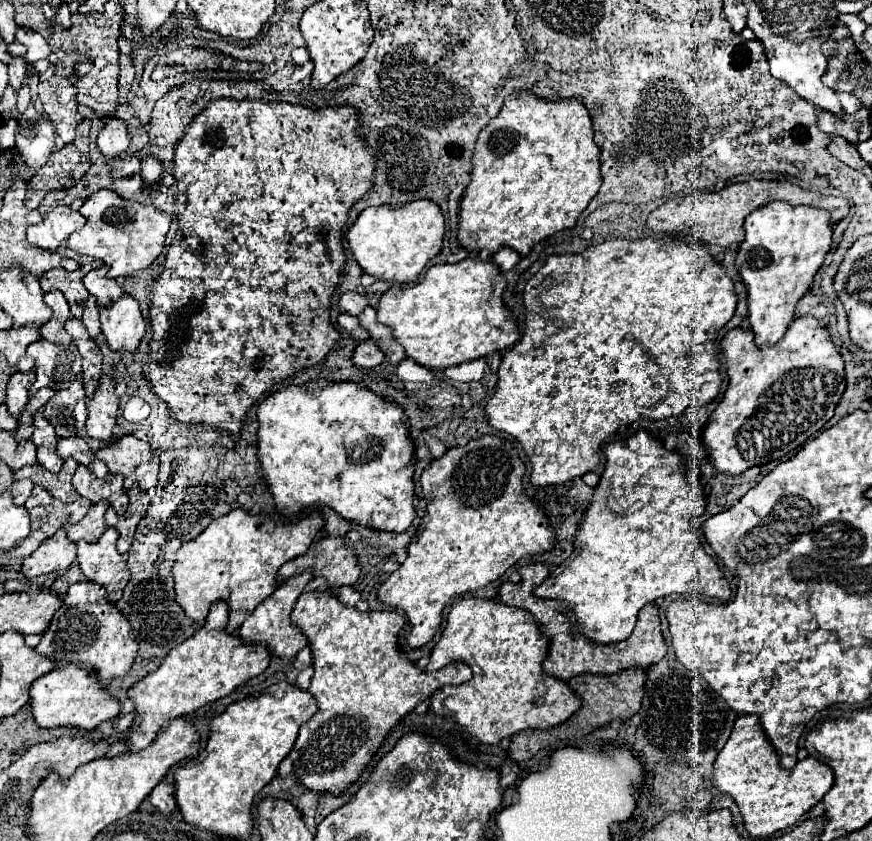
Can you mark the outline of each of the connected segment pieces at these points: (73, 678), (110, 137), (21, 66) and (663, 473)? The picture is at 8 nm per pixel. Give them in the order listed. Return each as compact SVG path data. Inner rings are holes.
M56 665L50 673L36 679L30 691L30 707L34 713L34 719L42 727L80 727L80 729L94 729L102 725L108 719L114 719L120 713L120 701L110 695L98 681L98 677L92 673L92 669L84 665Z
M110 117L106 127L98 135L100 151L108 159L112 159L112 157L118 157L120 153L124 153L128 149L128 145L130 145L130 135L128 135L124 121L120 121L118 117Z
M14 57L8 63L8 75L10 75L10 85L18 91L22 85L22 79L26 75L26 59L24 57Z
M644 429L626 441L606 445L604 455L606 467L598 487L594 489L594 501L580 521L574 553L562 565L558 565L542 585L534 589L534 595L572 603L582 633L600 643L628 639L636 625L638 611L658 597L672 593L694 593L728 601L730 585L718 563L704 551L690 525L692 519L702 515L706 509L706 499L702 487L694 487L686 481L682 457L676 451L664 449L664 445Z

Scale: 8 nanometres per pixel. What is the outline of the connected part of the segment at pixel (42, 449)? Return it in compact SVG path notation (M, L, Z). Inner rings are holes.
M38 411L34 415L34 433L32 433L32 441L38 447L38 463L42 467L46 467L48 471L56 473L62 467L62 459L56 455L56 433L54 427L48 423L48 419L42 415L42 411Z

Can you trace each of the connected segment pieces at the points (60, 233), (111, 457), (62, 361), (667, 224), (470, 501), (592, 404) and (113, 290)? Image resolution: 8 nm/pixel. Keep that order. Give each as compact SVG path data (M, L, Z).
M58 205L50 209L38 225L28 227L28 241L36 247L56 251L58 245L78 231L86 219L68 205Z
M124 435L116 443L110 443L100 449L96 457L106 461L112 475L124 475L126 489L138 483L140 489L148 491L158 483L158 457L146 441L140 441L134 435Z
M38 339L28 345L28 355L36 361L36 381L30 387L30 395L34 395L40 387L62 391L82 371L82 357L74 343L54 345L46 339Z
M744 181L744 183L734 183L726 185L720 191L710 191L710 193L700 193L700 195L686 195L686 197L674 197L660 205L658 209L652 211L648 217L648 227L656 233L690 233L692 237L706 241L710 245L720 245L720 247L730 247L734 243L744 241L744 219L758 207L768 205L770 201L786 201L790 205L814 205L820 209L830 211L832 215L832 225L842 221L848 215L850 201L840 199L840 197L830 197L814 191L804 191L798 185L792 185L788 181Z
M482 435L464 447L452 447L440 459L434 459L428 469L424 469L420 483L424 497L430 497L426 505L428 523L408 545L406 561L382 583L378 591L378 599L382 603L406 613L412 625L408 647L422 647L434 637L440 627L440 615L450 599L488 585L524 555L544 553L554 547L556 537L550 529L546 513L524 493L524 473L526 465L522 463L518 449L510 441L496 435Z
M610 239L600 245L588 247L580 253L564 253L564 255L552 255L546 265L526 283L524 289L524 303L526 303L526 327L518 343L514 343L506 355L502 357L500 369L498 369L498 387L494 397L490 399L486 407L486 415L490 419L490 425L498 431L506 431L514 439L518 439L526 451L526 455L532 461L532 485L552 485L552 483L566 483L574 477L582 477L588 471L594 471L600 463L598 449L602 441L616 433L622 425L630 425L638 419L666 419L672 415L680 415L690 403L708 405L716 399L722 387L720 377L720 361L716 357L716 341L718 331L734 317L736 311L736 291L734 281L726 275L724 267L714 261L714 257L708 253L704 243L698 243L698 251L690 247L692 243L680 241L680 239Z
M102 267L102 269L96 269L96 271L86 273L86 277L82 279L84 287L88 289L90 295L96 297L96 303L100 307L114 303L124 293L122 287L114 279L110 279L106 273L108 273L108 269Z

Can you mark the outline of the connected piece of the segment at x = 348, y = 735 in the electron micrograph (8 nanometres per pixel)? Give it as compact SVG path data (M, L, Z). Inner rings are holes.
M308 591L308 593L302 593L302 595L298 597L298 601L296 601L294 611L292 611L292 621L294 621L294 623L302 629L302 633L308 637L310 647L312 647L312 653L314 653L314 677L312 677L312 683L310 683L310 689L308 689L308 691L316 697L318 713L316 713L308 723L304 723L304 727L300 727L300 735L298 735L296 745L294 745L294 749L292 749L292 753L290 753L288 757L290 757L292 763L294 763L294 771L296 771L298 779L304 781L304 785L306 785L308 789L312 789L312 791L338 795L338 793L342 793L344 789L348 789L348 787L360 777L360 773L364 771L364 767L370 763L372 755L378 751L378 747L382 745L382 741L384 741L384 737L388 735L388 731L390 731L408 711L412 711L416 705L420 705L424 699L428 699L428 697L430 697L432 693L436 693L440 687L444 687L444 685L460 685L460 683L466 683L466 681L472 679L472 669L470 669L470 665L460 663L460 661L448 663L448 665L442 667L440 671L420 671L414 661L410 661L400 649L396 649L396 647L398 647L398 633L400 633L400 629L402 629L402 625L404 625L404 617L402 617L400 613L396 613L396 611L364 611L364 613L360 613L356 607L348 607L348 605L340 603L334 591Z

